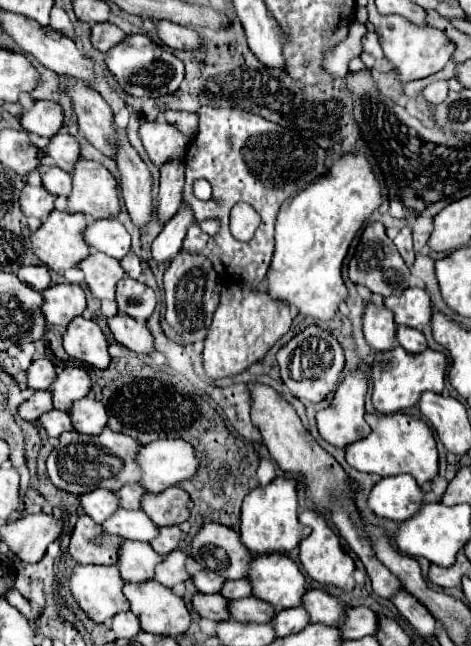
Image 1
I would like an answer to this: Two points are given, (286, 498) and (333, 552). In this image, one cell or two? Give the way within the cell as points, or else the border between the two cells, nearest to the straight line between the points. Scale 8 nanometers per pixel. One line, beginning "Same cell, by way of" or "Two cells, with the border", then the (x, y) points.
Two cells, with the border (299, 547), (300, 542), (302, 542), (304, 538), (307, 538), (311, 534), (310, 527), (301, 525), (299, 523), (298, 516), (300, 511)

